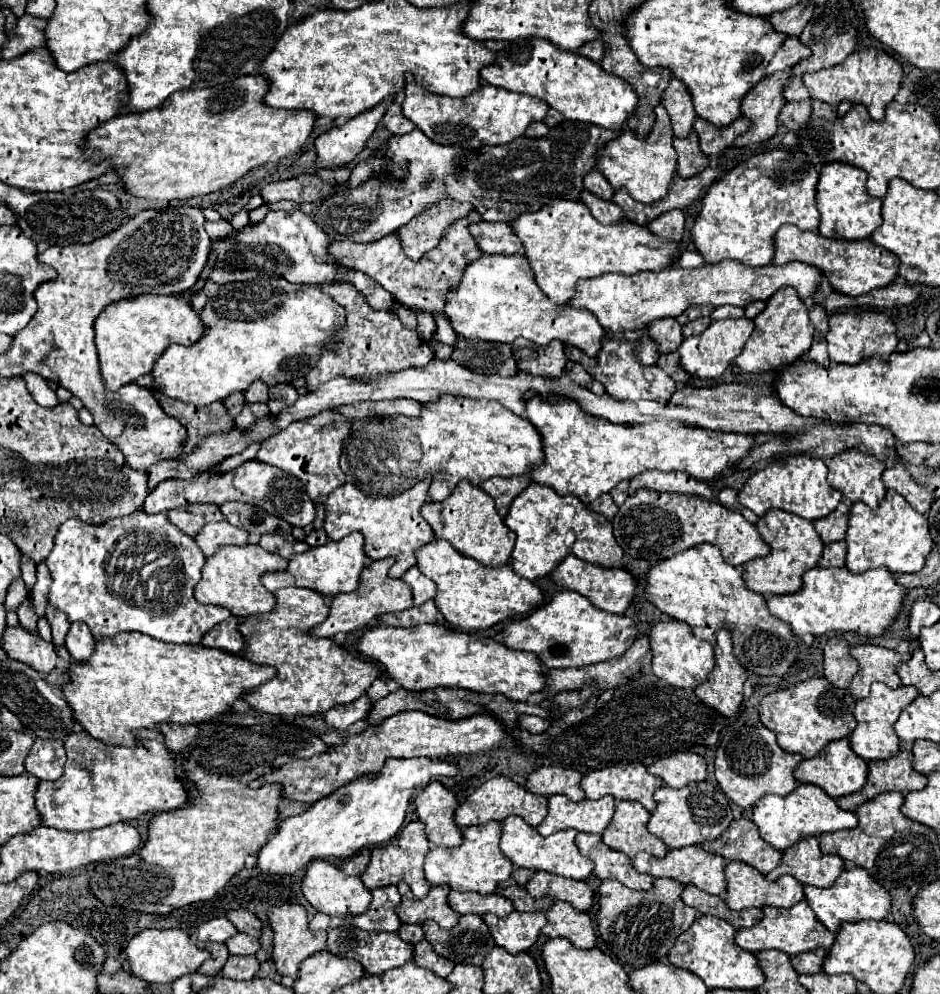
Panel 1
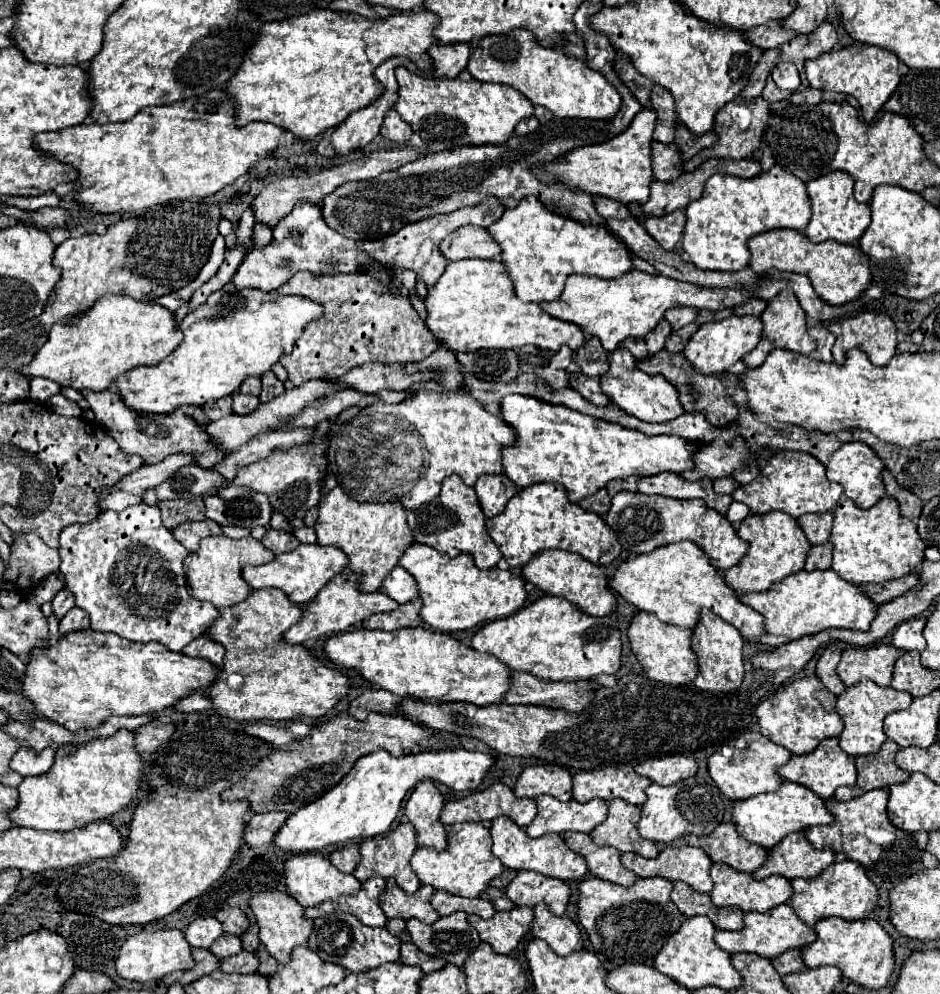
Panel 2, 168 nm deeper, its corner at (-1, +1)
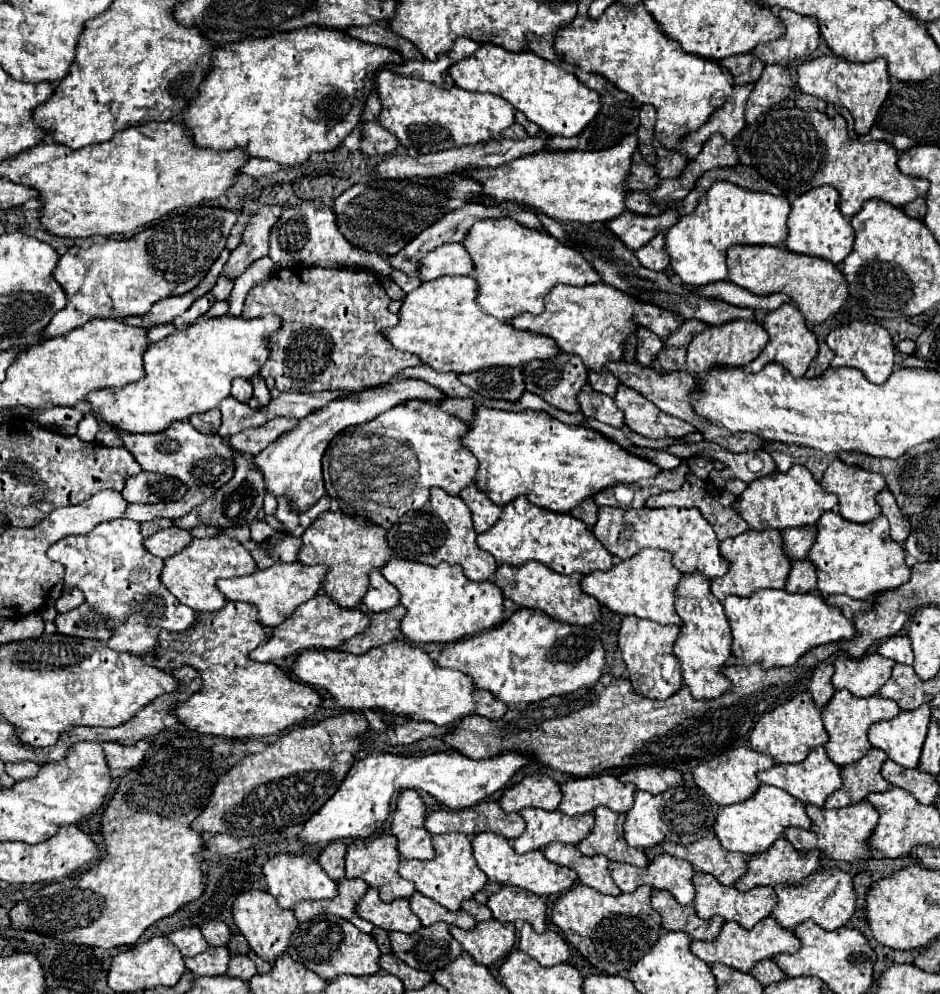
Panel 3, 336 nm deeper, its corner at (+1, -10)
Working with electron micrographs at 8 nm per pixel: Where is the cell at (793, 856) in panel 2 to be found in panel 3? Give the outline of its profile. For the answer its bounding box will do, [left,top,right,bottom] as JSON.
[735,837,819,891]

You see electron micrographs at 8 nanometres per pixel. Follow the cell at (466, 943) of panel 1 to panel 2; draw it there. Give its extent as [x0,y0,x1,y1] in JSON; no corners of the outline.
[407,912,481,966]

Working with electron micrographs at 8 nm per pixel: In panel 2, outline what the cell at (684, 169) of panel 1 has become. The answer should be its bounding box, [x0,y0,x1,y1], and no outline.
[653,142,683,180]

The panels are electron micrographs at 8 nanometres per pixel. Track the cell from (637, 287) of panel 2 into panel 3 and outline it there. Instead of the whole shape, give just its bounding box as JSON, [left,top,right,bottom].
[511,283,641,373]

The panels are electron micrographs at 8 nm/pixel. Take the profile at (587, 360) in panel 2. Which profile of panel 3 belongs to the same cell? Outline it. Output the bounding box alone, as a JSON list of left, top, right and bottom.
[589,369,619,397]

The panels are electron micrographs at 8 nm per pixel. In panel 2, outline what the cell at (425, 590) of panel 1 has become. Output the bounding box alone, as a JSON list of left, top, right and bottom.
[383,566,419,604]

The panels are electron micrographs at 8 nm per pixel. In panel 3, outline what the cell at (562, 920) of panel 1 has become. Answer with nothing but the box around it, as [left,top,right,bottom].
[517,923,569,967]

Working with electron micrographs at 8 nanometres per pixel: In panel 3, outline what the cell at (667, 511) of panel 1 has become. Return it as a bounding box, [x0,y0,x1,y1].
[593,507,727,579]

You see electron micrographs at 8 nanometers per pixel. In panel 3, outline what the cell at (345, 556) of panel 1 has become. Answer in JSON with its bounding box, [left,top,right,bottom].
[217,561,327,627]

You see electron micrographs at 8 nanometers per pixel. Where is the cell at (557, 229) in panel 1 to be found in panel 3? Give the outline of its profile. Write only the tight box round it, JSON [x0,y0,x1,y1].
[463,217,599,321]

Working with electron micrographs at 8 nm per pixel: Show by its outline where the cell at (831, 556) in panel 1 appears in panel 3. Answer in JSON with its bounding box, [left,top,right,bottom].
[785,561,815,593]

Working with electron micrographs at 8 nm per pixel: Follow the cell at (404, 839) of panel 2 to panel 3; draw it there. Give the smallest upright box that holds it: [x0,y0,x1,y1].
[345,835,415,903]

